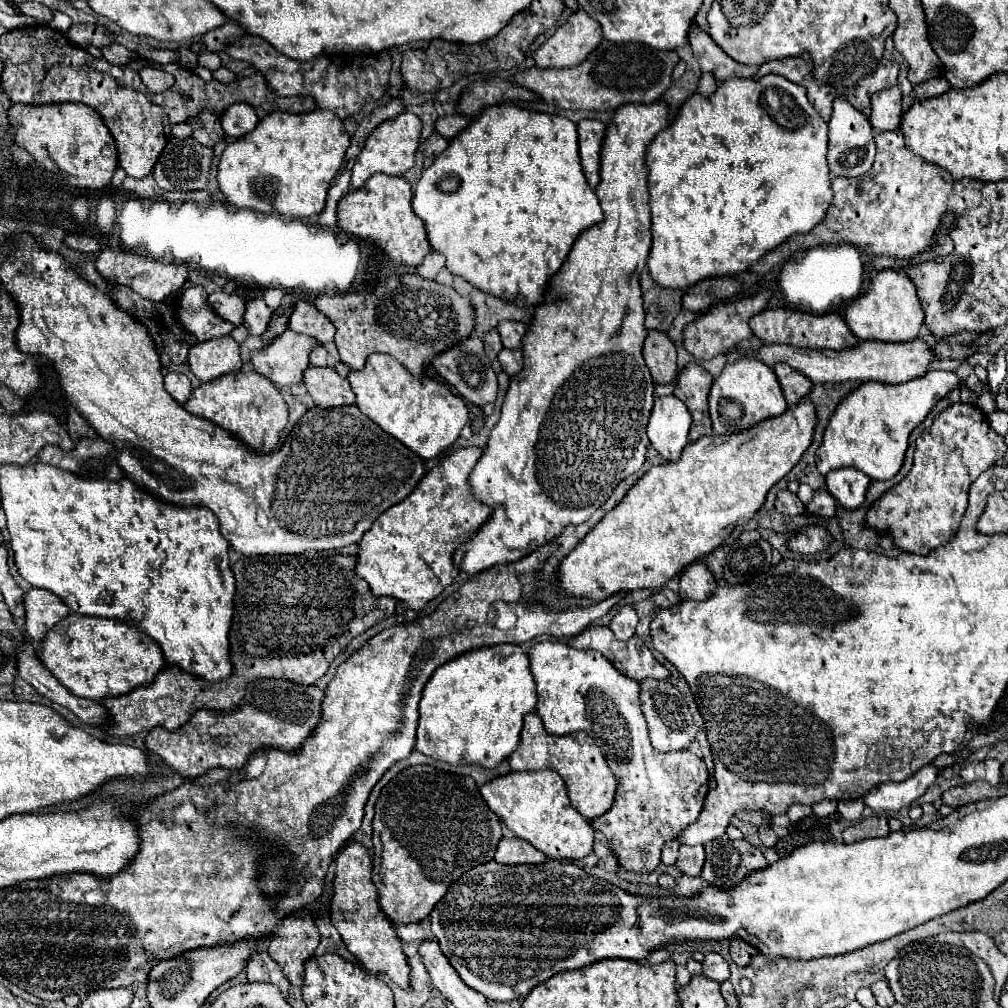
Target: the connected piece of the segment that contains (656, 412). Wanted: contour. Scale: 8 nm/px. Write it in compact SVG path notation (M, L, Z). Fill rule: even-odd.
M675 396L655 398L647 436L651 446L667 460L679 460L685 444L689 442L691 414L687 406Z

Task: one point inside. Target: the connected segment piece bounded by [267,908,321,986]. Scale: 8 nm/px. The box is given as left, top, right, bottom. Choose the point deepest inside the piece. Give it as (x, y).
(293, 942)

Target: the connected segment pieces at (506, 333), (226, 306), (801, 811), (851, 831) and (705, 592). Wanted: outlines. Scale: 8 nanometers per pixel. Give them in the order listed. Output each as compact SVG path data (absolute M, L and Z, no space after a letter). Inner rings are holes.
M505 320L505 322L501 322L497 326L497 330L501 334L503 346L509 348L509 350L515 350L515 348L521 348L521 338L527 334L529 326L525 322L513 322L513 320L509 322L509 320Z
M213 292L207 296L209 306L219 314L219 318L241 326L243 324L243 312L245 312L245 301L237 294L225 294L225 292Z
M793 804L793 808L789 808L789 810L785 812L785 816L787 816L791 822L797 822L797 820L801 820L801 818L805 818L805 816L811 816L811 814L813 814L811 806L803 806L803 804Z
M871 816L871 818L863 818L857 824L845 828L843 842L851 844L863 838L875 838L875 836L887 836L887 834L889 834L887 816Z
M701 560L693 562L683 570L679 584L681 584L681 598L689 600L707 600L707 596L715 592L713 574L705 568Z

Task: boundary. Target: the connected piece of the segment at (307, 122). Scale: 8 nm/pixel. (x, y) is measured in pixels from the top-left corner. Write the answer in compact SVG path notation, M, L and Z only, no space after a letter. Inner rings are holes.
M313 110L305 114L289 114L289 112L275 112L259 120L253 132L245 134L231 142L219 162L219 186L229 204L237 208L249 208L263 214L281 214L289 218L309 218L319 214L325 206L329 182L341 170L345 152L351 144L349 134L343 128L343 122L331 110ZM271 182L273 190L265 190L265 184Z

